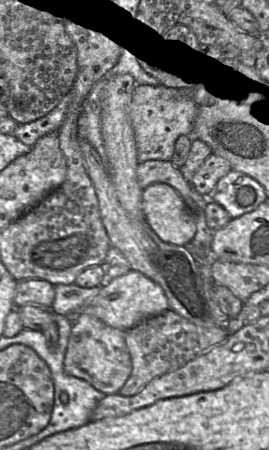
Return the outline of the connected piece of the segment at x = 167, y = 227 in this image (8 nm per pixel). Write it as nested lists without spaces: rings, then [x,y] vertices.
[[[153,183],[143,190],[142,211],[150,228],[166,243],[184,246],[195,236],[195,213],[168,184]]]

